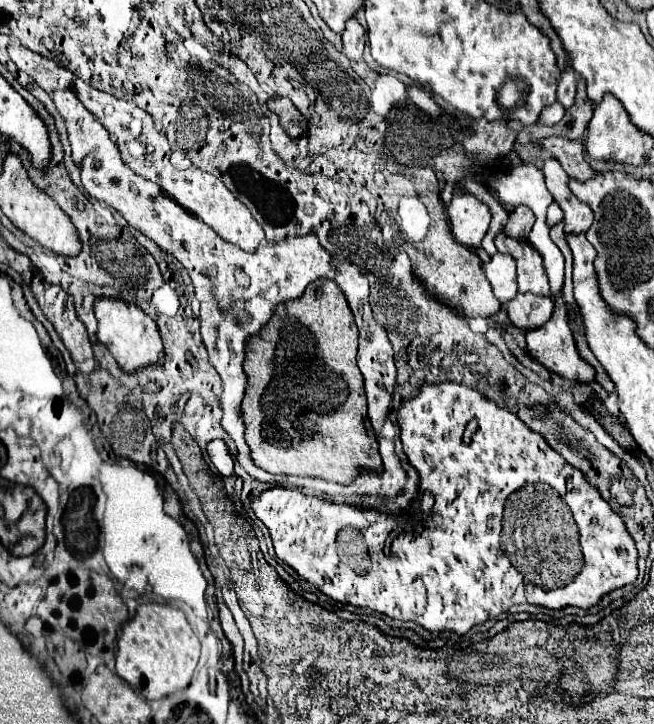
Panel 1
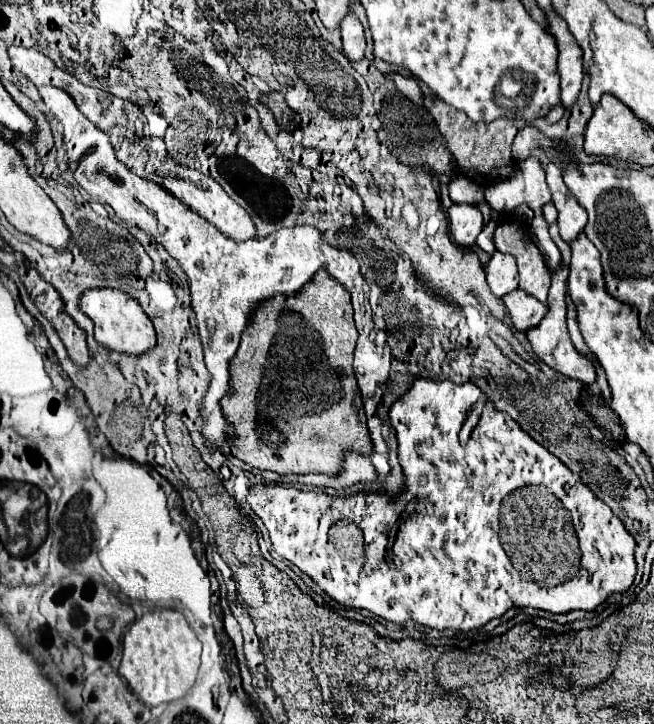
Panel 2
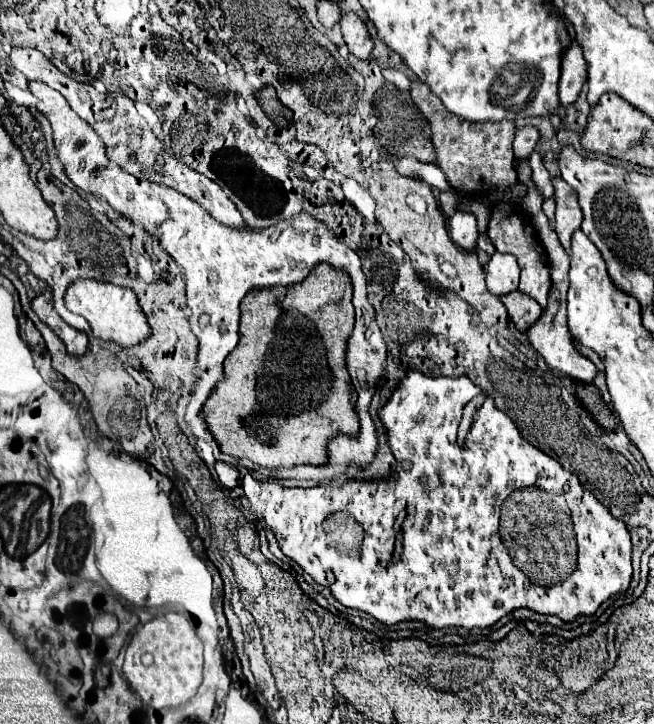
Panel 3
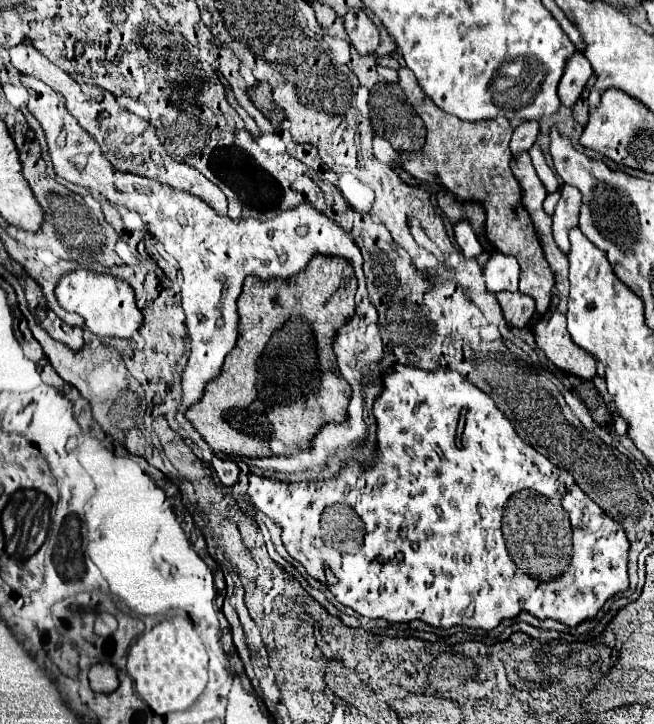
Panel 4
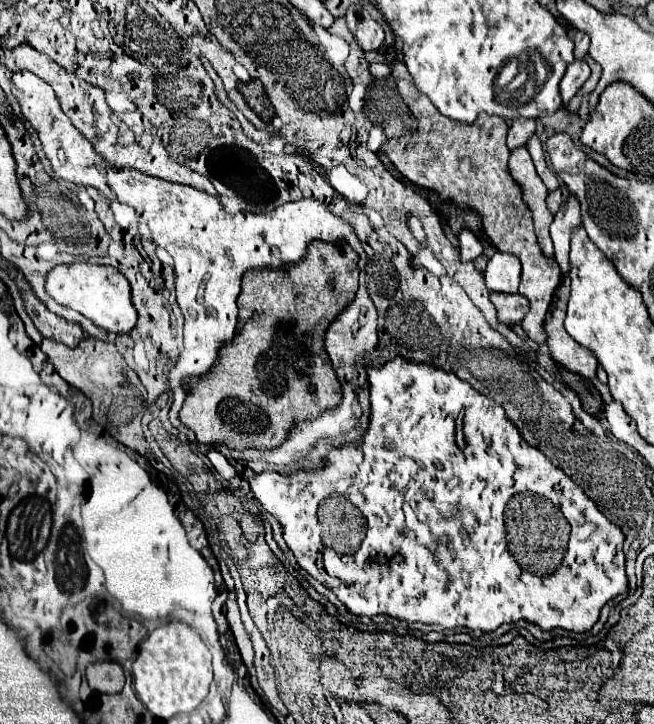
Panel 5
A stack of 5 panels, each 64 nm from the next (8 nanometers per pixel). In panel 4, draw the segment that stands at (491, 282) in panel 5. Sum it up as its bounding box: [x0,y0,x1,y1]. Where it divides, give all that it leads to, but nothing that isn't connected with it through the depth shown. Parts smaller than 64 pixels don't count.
[484,252,520,294]

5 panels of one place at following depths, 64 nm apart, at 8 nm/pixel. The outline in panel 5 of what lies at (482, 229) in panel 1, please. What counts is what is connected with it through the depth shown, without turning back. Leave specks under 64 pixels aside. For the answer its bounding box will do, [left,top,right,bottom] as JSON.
[458,228,484,262]

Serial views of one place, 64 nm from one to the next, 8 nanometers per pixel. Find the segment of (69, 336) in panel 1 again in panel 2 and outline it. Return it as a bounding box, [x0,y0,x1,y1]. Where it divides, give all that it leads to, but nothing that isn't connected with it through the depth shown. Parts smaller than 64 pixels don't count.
[56,318,90,368]

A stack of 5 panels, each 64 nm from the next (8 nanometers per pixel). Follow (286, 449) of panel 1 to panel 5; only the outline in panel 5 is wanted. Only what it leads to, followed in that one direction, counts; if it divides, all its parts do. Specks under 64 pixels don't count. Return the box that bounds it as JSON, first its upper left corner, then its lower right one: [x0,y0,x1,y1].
[180,242,358,450]

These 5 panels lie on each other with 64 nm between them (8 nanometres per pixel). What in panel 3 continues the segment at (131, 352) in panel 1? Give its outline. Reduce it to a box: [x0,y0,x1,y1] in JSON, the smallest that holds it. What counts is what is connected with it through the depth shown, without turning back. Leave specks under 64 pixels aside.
[66,280,152,348]

